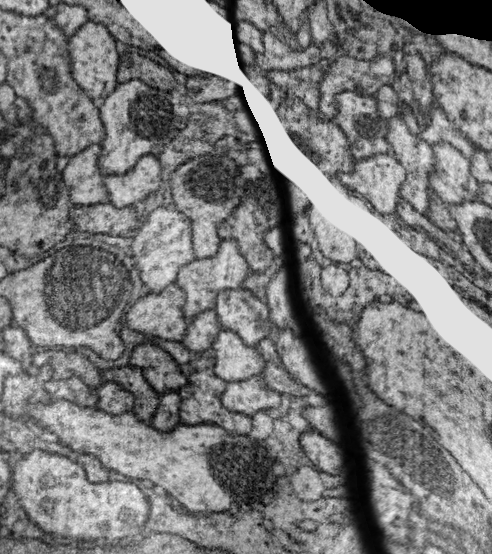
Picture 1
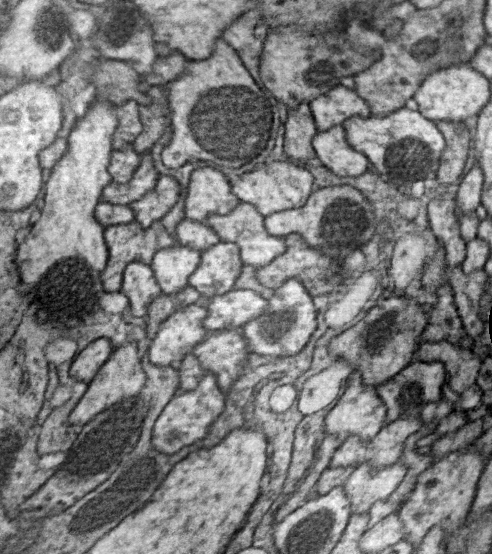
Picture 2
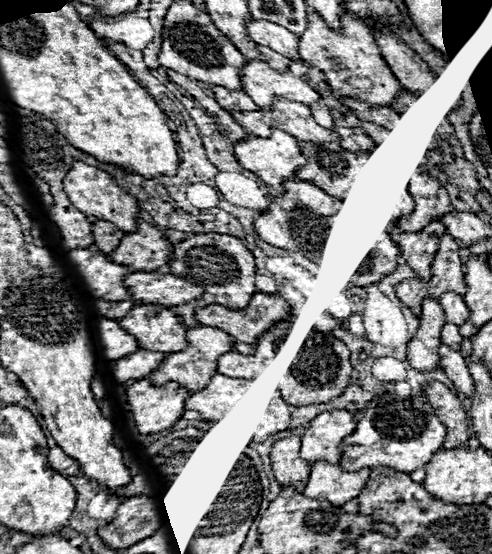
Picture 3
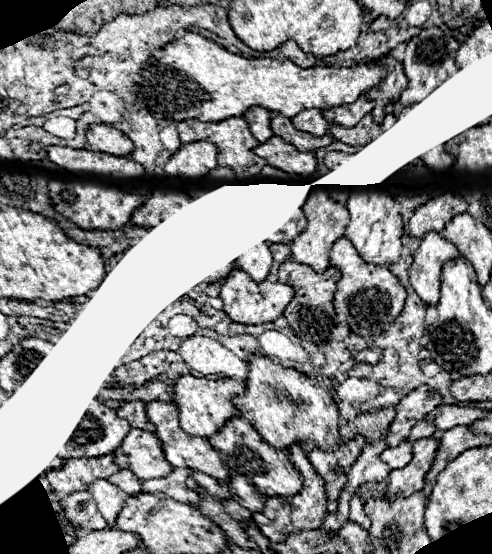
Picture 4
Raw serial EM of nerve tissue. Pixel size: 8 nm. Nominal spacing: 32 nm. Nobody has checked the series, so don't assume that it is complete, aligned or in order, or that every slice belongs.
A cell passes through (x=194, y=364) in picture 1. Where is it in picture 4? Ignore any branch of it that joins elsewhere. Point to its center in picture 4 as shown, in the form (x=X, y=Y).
(x=232, y=138)

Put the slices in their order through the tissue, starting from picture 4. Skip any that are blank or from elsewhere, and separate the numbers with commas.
4, 1, 2, 3

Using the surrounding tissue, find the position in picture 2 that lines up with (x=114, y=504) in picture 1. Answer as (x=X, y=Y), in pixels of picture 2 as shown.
(x=18, y=177)

